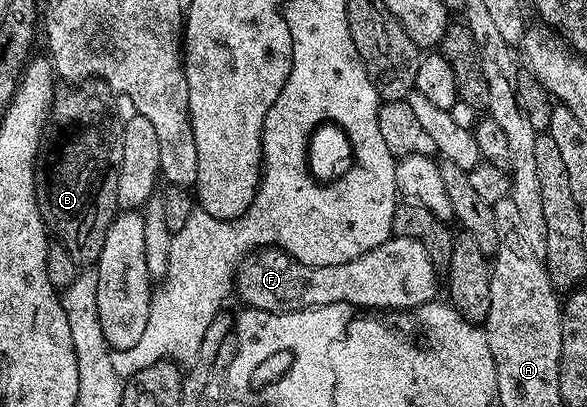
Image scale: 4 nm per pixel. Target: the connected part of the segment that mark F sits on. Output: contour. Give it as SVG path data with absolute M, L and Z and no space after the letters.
M392 235L385 243L381 243L373 251L365 251L357 259L351 259L349 263L337 263L333 267L313 267L302 265L299 261L293 261L281 249L264 247L248 256L238 266L233 278L234 296L239 296L242 303L249 309L260 309L271 312L297 312L302 309L325 307L327 304L347 303L359 311L379 311L375 309L415 309L422 310L423 306L430 305L441 293L441 277L437 274L437 266L417 243L417 239L397 237Z

